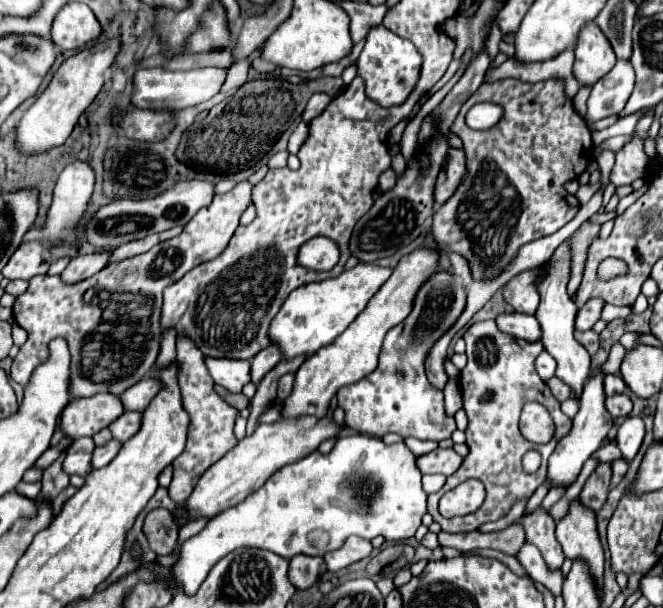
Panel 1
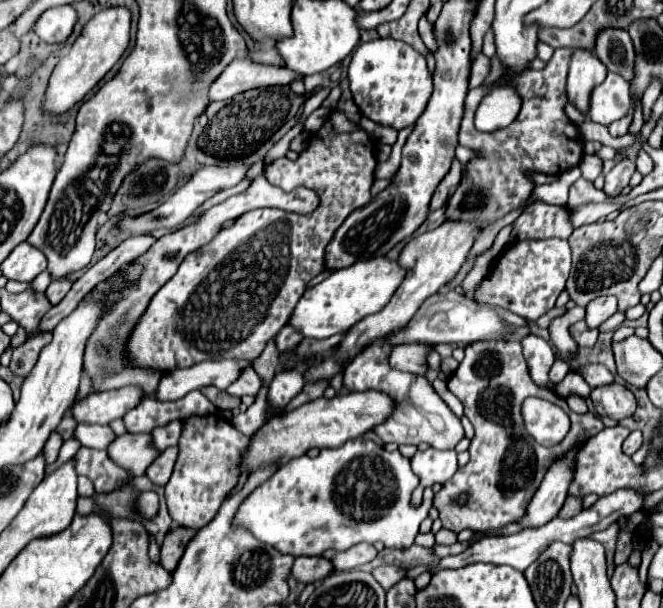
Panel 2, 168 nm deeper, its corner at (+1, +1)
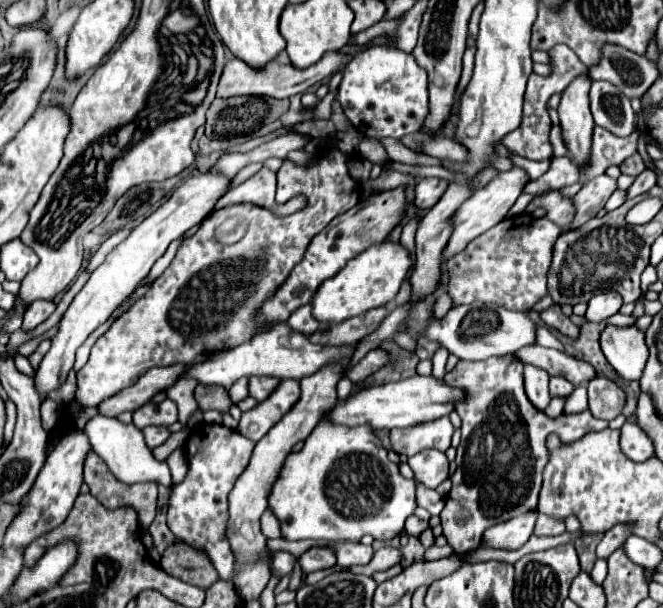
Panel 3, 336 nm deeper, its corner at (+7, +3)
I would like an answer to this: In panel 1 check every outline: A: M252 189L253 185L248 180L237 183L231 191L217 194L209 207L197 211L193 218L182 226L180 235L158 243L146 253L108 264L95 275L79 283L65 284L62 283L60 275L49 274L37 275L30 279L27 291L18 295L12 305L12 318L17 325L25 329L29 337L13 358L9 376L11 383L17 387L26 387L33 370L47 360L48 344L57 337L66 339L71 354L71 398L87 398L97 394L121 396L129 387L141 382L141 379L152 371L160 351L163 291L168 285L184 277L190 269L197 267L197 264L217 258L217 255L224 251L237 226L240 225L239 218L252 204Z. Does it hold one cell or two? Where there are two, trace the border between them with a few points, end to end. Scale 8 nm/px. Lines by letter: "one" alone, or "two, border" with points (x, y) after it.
A: one

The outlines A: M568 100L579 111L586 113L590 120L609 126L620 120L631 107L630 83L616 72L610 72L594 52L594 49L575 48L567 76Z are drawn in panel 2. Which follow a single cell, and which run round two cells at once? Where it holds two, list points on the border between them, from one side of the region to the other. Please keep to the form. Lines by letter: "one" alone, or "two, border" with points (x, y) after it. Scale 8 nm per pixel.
A: two, border (609, 71), (603, 80), (591, 90), (587, 113)

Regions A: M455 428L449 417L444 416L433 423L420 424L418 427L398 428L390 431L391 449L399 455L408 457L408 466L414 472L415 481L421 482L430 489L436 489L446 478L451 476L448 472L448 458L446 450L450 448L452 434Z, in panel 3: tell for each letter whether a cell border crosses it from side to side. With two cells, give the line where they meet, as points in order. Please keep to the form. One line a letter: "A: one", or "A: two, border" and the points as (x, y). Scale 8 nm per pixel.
A: two, border (444, 452), (434, 448), (427, 448), (418, 451), (408, 458)

